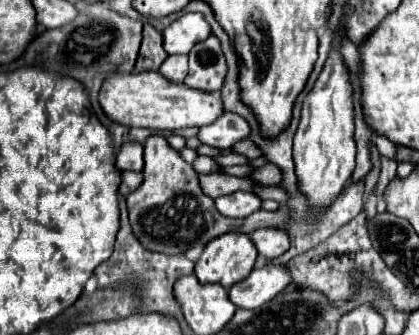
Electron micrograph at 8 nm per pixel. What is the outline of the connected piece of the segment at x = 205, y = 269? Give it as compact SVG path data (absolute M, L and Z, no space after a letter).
M235 232L211 240L195 264L197 280L201 284L221 284L229 290L235 282L247 278L257 260L257 250L249 240L247 234Z

